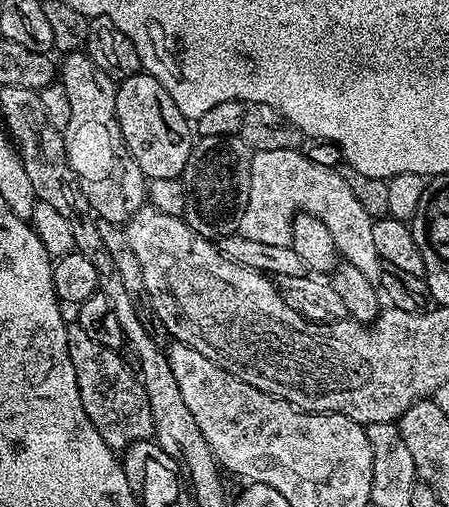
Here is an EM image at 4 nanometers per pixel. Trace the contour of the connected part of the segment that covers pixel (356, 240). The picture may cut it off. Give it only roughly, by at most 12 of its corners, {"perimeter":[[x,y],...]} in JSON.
{"perimeter":[[299,149],[251,156],[238,234],[291,246],[296,215],[329,225],[378,280],[373,217],[345,177]]}

